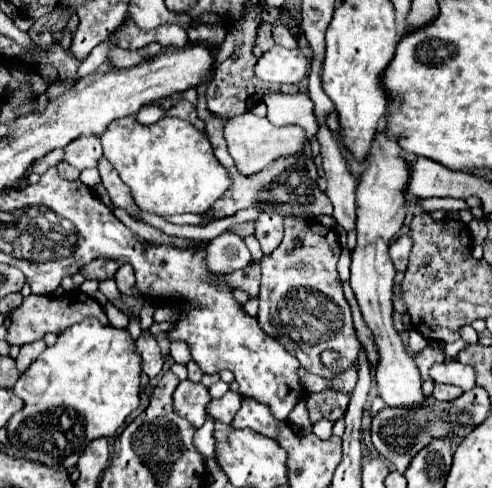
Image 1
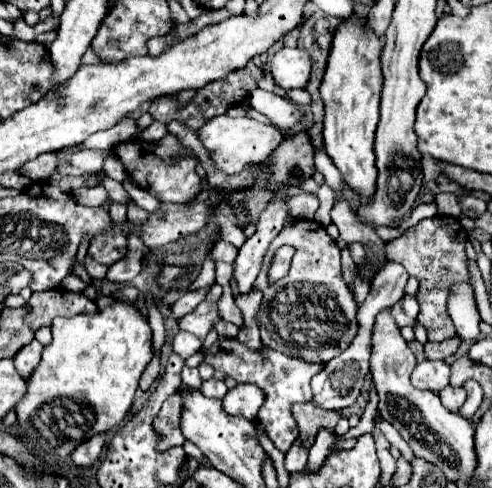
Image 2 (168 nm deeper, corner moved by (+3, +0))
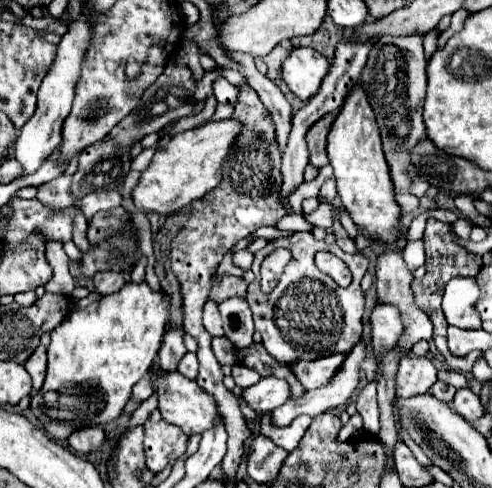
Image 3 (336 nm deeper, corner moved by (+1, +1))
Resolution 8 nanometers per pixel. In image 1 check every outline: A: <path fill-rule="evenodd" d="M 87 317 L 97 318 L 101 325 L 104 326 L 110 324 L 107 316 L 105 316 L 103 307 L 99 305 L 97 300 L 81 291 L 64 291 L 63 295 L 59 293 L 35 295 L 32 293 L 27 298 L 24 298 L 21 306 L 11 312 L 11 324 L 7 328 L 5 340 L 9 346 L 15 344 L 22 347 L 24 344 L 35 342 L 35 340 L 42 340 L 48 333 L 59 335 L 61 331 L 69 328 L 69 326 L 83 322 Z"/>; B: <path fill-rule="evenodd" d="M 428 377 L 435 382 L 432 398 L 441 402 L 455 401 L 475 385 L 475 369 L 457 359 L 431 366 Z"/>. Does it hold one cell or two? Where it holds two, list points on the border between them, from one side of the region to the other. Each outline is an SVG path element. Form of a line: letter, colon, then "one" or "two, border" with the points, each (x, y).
A: one
B: two, border (435, 383), (458, 385), (464, 390)

